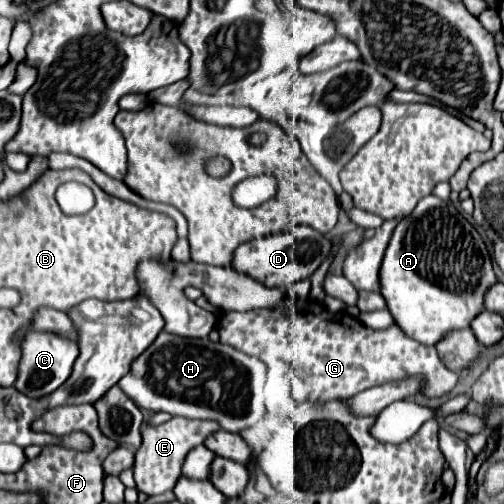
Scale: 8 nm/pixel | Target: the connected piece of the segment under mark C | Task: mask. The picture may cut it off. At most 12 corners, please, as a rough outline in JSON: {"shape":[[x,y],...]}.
{"shape":[[31,330],[15,388],[29,398],[71,376],[79,346]]}

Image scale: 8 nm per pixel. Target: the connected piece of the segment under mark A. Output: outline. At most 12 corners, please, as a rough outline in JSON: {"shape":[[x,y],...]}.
{"shape":[[419,200],[379,276],[395,324],[435,346],[497,284],[479,232]]}

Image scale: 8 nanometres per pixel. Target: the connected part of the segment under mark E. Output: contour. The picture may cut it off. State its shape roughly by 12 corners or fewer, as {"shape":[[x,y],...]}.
{"shape":[[173,416],[143,424],[133,464],[139,492],[173,490],[185,456],[219,430]]}

